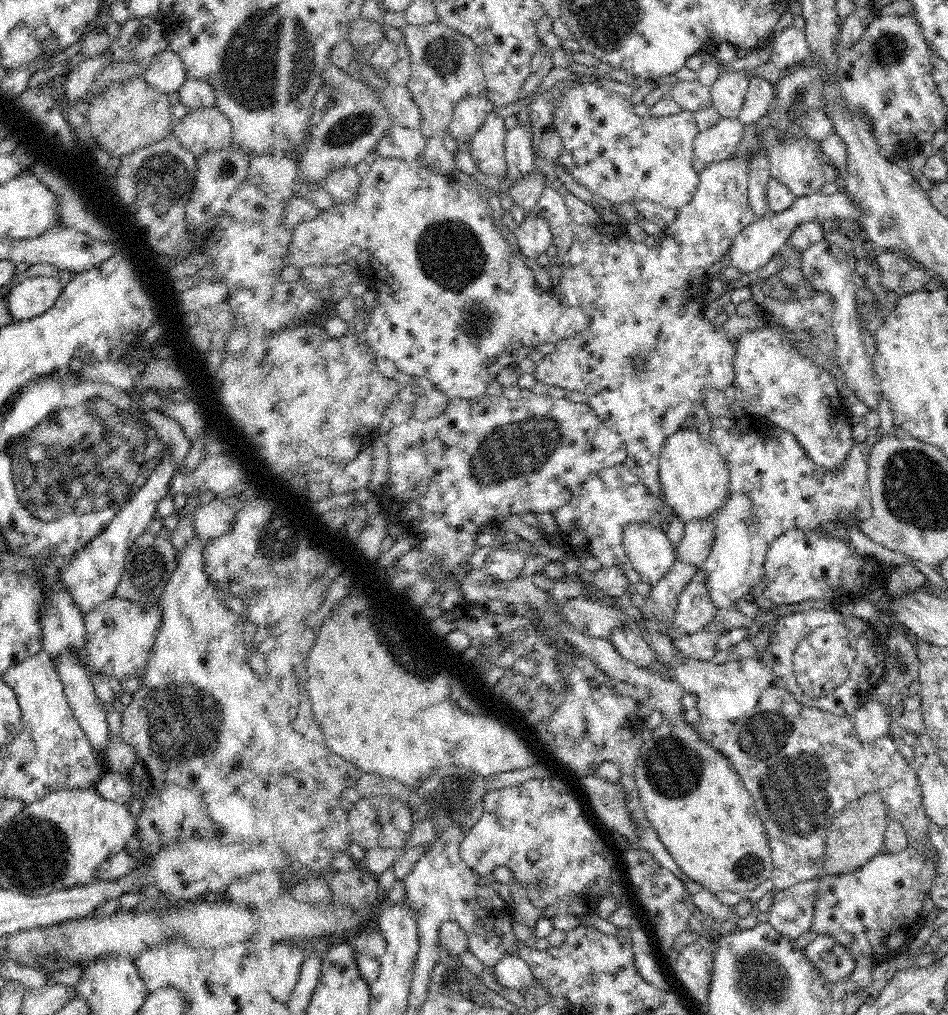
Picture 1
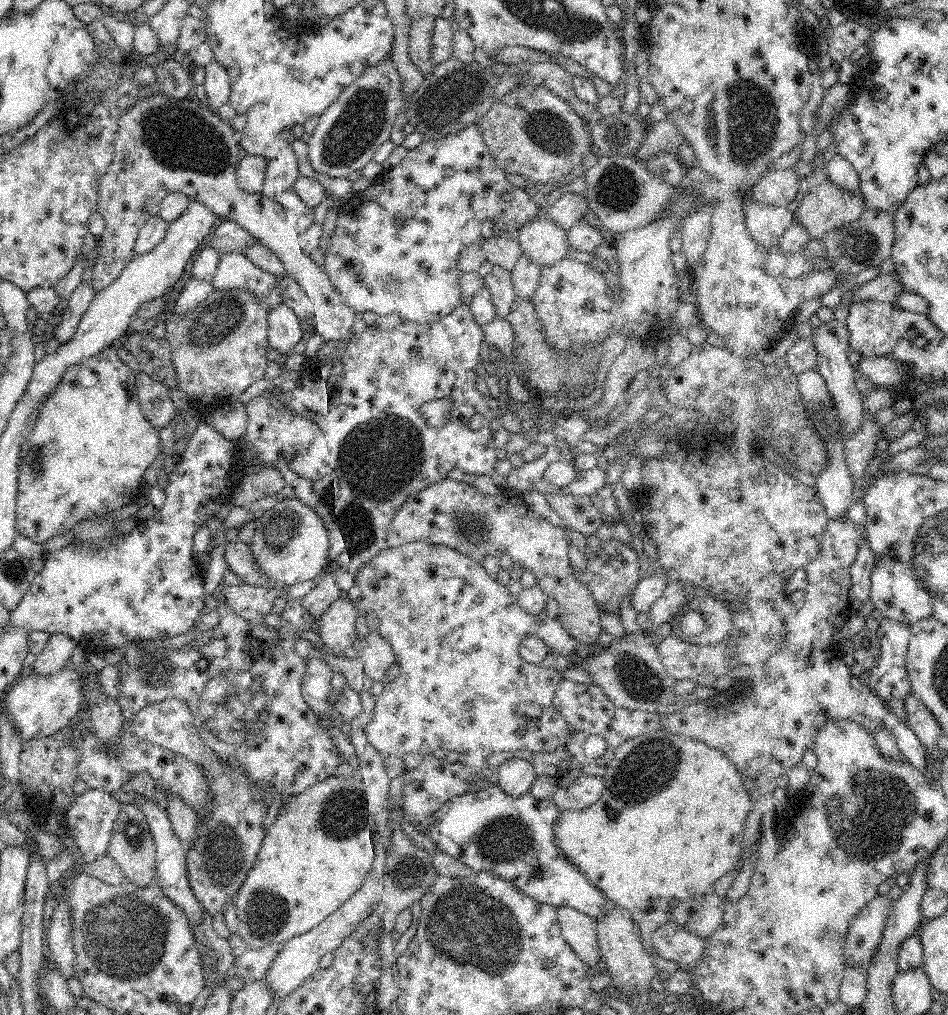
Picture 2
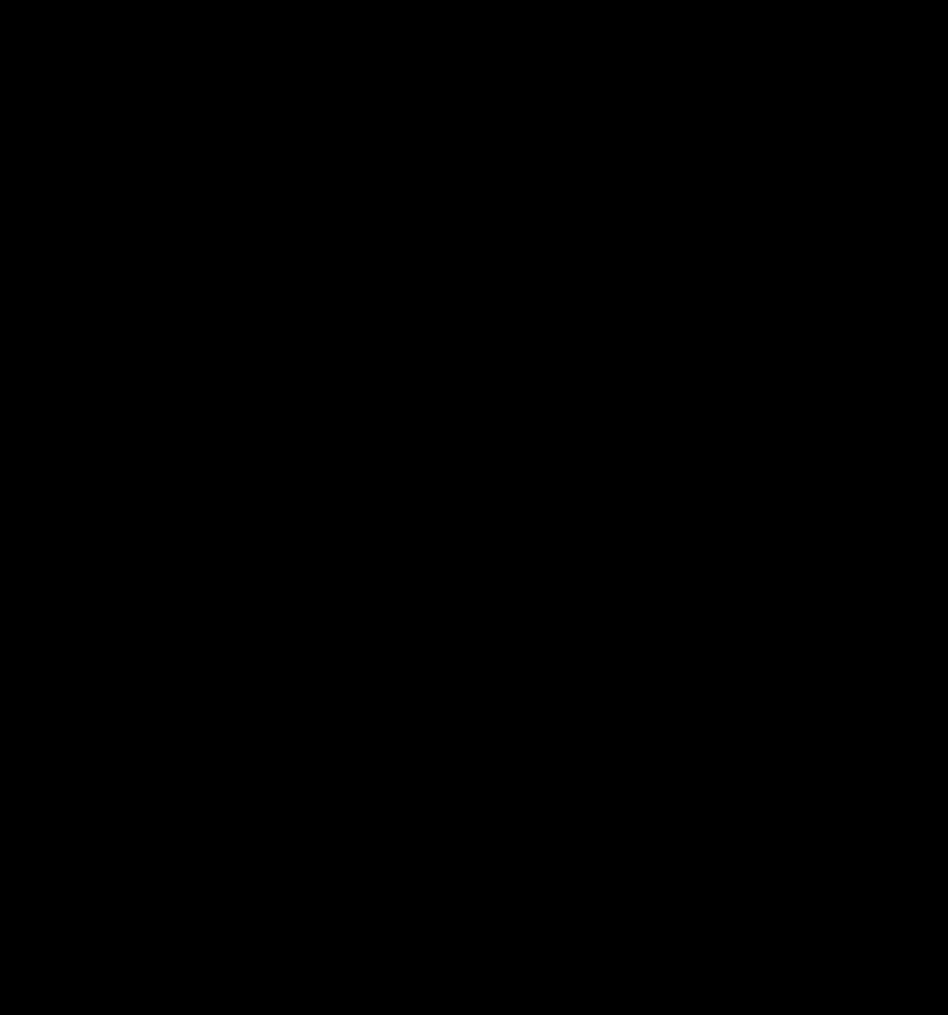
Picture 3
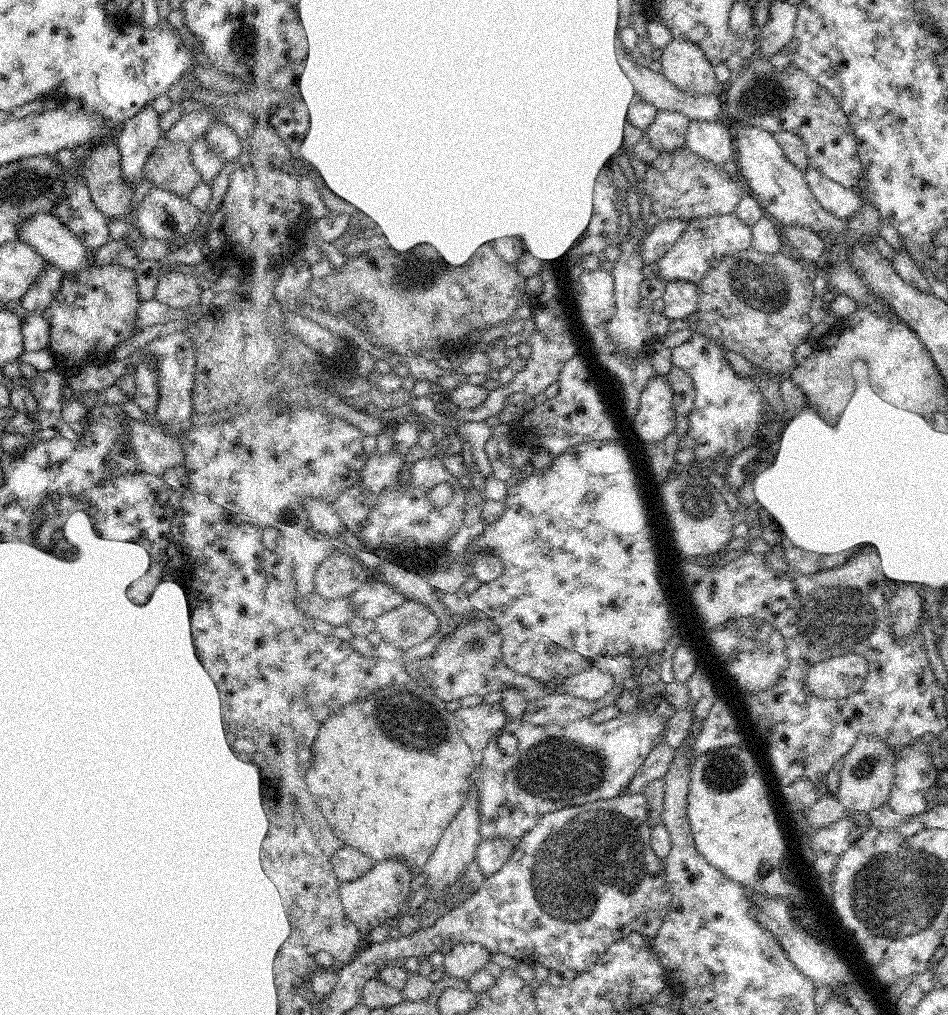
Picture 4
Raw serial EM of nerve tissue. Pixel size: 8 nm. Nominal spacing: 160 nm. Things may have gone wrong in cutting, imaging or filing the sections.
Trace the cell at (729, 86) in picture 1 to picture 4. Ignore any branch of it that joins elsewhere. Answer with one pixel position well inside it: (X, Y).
(685, 64)

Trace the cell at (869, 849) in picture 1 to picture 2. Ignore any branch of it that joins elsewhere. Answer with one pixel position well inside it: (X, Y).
(130, 846)

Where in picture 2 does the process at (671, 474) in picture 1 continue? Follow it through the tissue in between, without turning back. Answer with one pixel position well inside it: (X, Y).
(290, 544)

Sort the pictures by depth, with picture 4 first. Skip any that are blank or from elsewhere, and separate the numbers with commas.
4, 2, 1

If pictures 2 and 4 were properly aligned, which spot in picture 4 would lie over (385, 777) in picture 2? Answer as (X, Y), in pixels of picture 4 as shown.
(689, 697)

